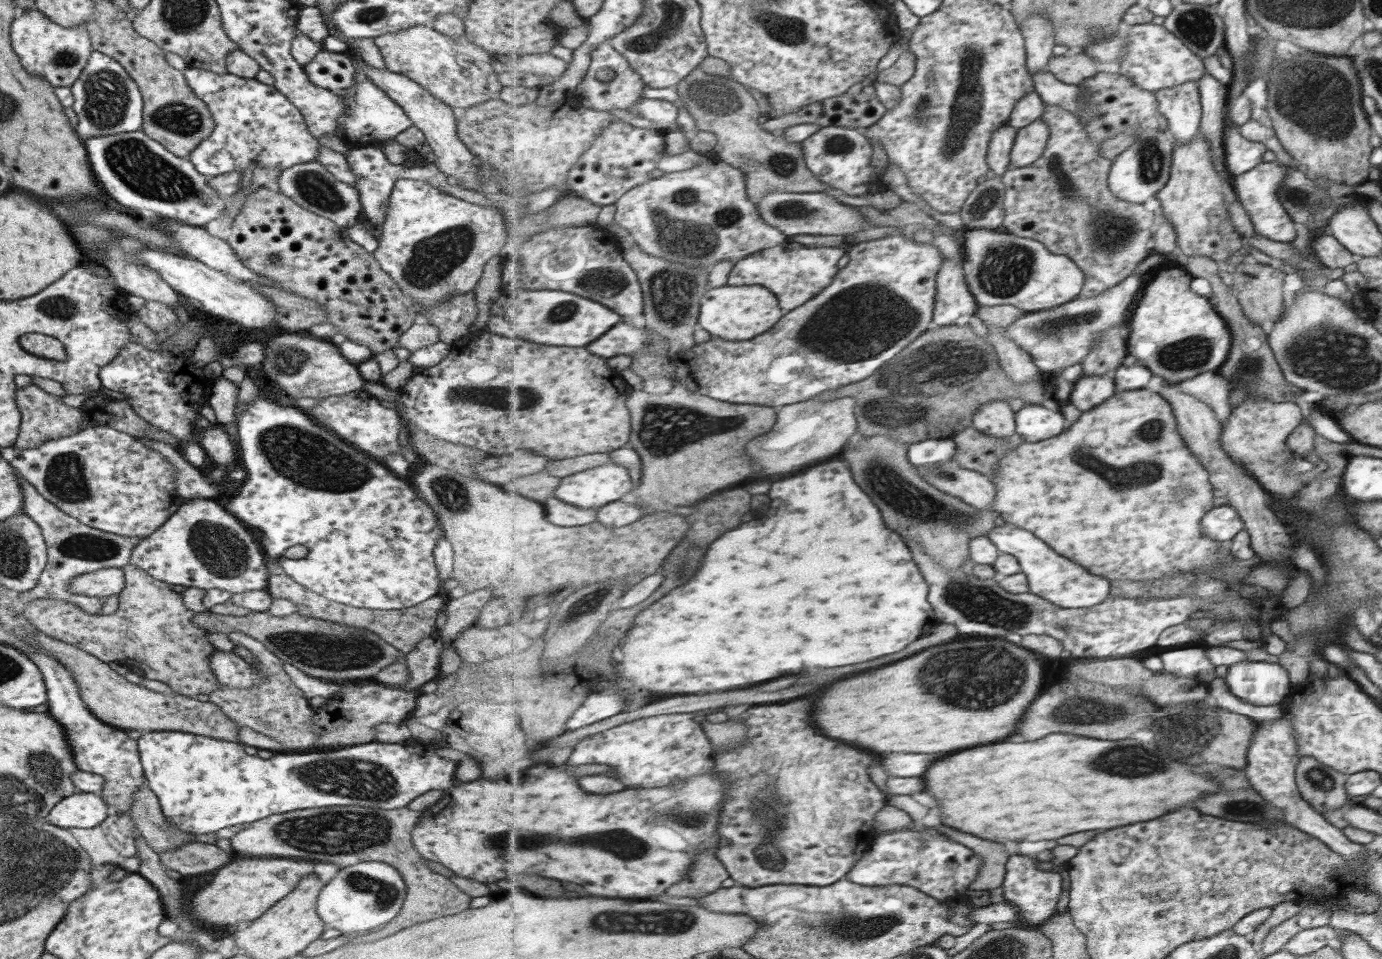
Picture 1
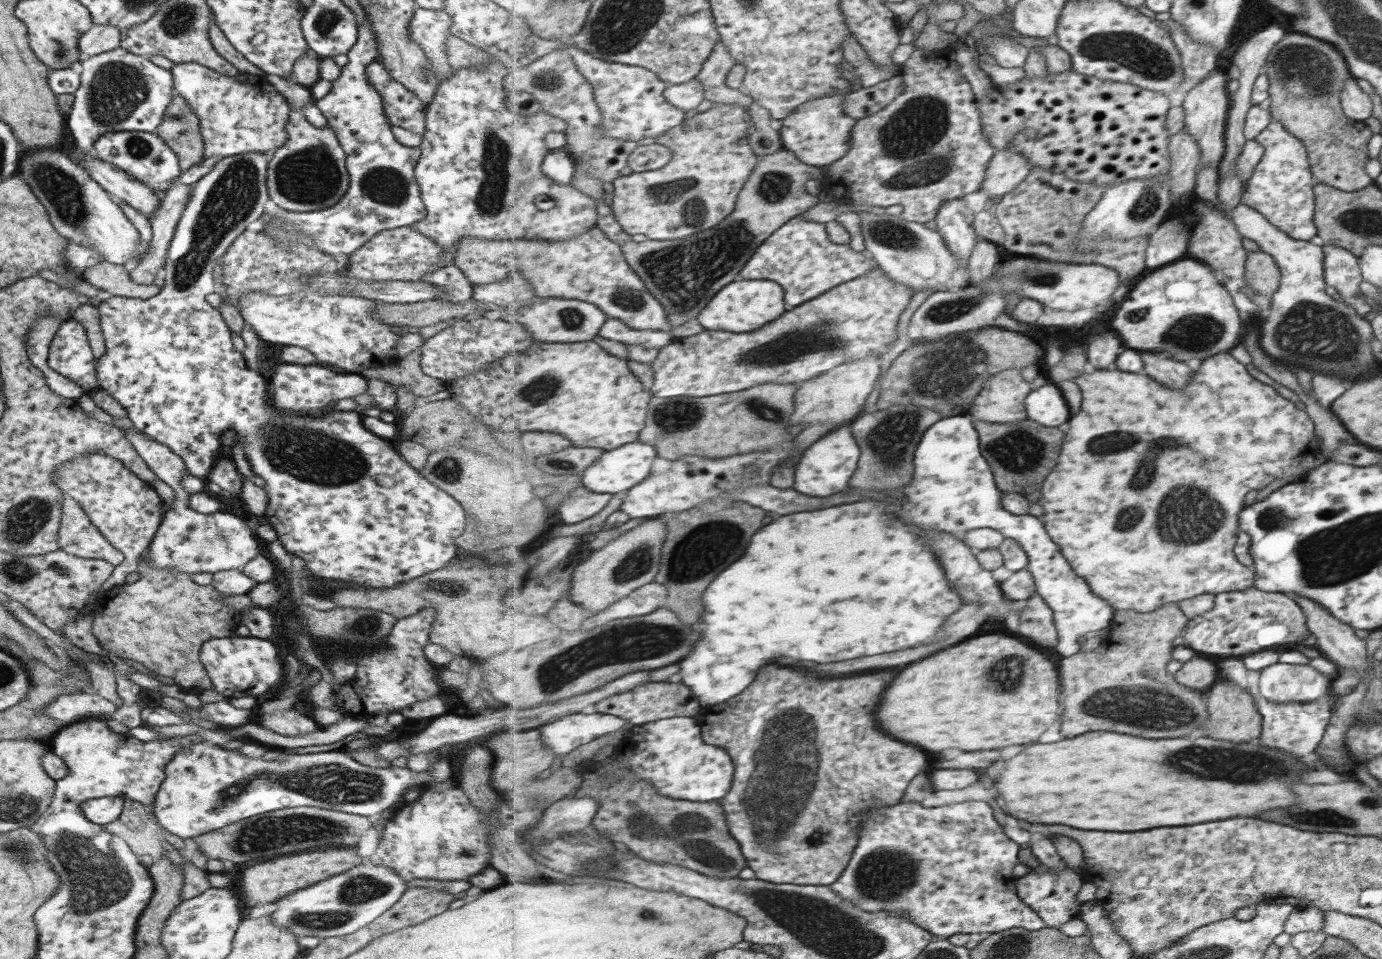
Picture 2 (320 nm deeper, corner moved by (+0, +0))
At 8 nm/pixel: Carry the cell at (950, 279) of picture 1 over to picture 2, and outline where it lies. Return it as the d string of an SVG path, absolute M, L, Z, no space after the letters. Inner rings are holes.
M960 198L945 201L933 224L958 257L969 259L979 240L975 221L976 214L967 206L965 198Z

